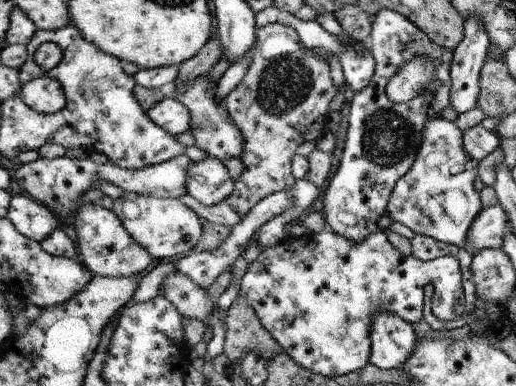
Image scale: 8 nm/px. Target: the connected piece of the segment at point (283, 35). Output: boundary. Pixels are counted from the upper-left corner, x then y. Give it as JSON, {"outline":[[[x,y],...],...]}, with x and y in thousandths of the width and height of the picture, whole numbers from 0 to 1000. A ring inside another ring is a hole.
{"outline":[[[545,60],[519,62],[504,73],[494,119],[490,158],[469,215],[432,256],[436,280],[448,295],[452,316],[465,329],[475,363],[473,399],[467,407],[475,440],[457,464],[457,492],[438,516],[440,528],[467,567],[516,508],[556,495],[574,474],[576,464],[564,451],[564,409],[587,368],[610,368],[626,347],[638,269],[653,244],[641,212],[638,166],[630,161],[634,150],[614,140],[614,124],[595,124],[574,75]]]}

